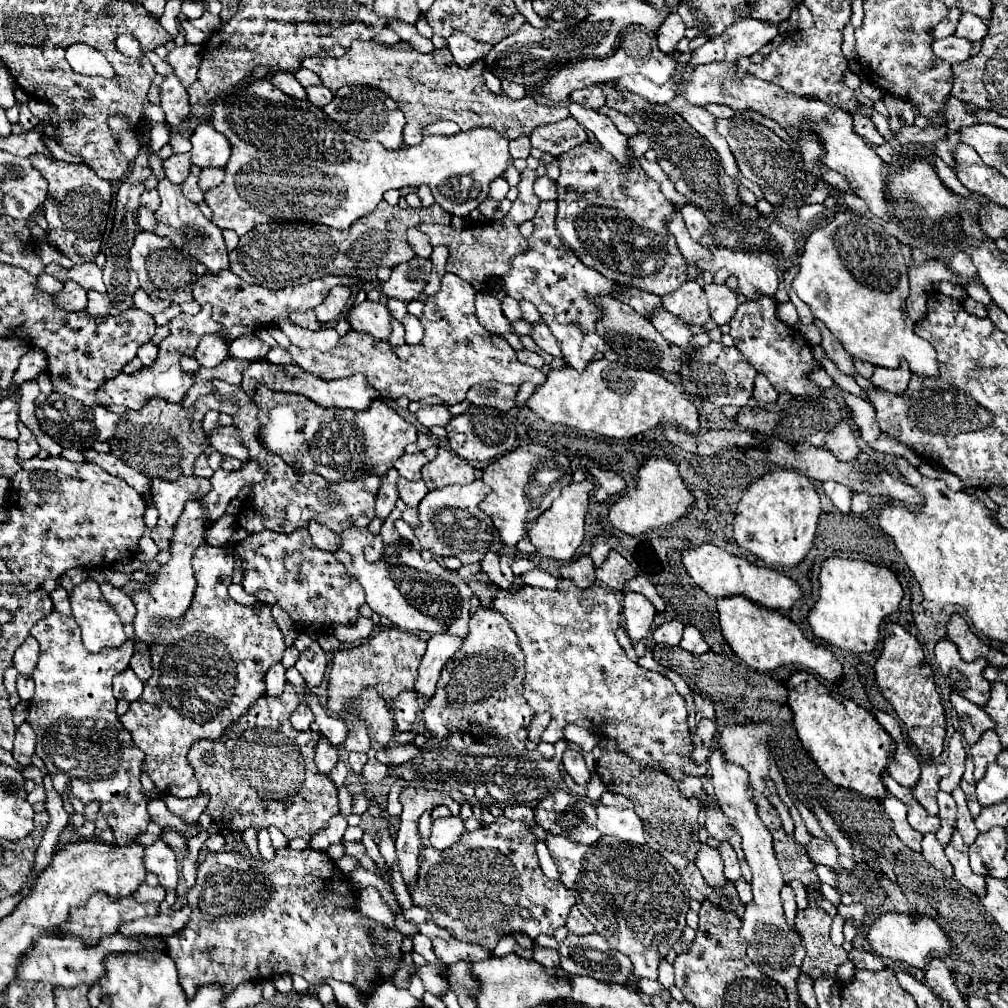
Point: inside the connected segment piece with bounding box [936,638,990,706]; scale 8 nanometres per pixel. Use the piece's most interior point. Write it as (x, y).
(965, 679)

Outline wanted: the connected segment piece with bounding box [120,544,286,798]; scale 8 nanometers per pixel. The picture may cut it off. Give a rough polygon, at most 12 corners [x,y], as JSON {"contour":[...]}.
{"contour":[[200,546],[194,600],[158,620],[154,674],[120,716],[162,794],[266,694],[286,650],[272,606],[228,596]]}

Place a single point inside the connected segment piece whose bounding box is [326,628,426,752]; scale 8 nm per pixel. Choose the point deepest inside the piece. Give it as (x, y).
(389, 661)

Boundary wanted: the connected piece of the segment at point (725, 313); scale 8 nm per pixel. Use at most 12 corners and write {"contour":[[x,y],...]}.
{"contour":[[726,284],[704,286],[710,318],[718,326],[736,314],[736,294]]}

